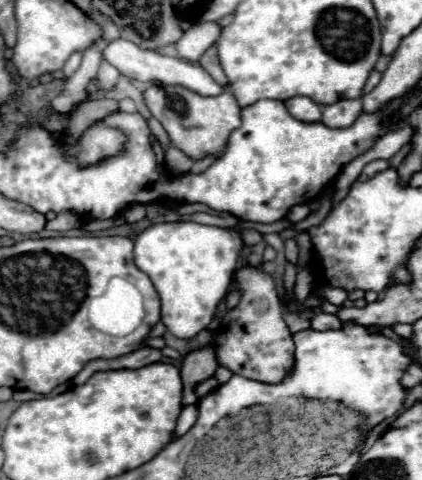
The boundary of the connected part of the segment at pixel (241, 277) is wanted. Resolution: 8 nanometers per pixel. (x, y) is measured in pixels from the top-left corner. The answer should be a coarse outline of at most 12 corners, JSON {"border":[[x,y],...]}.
{"border":[[261,267],[215,333],[219,365],[253,381],[293,371],[293,333]]}

